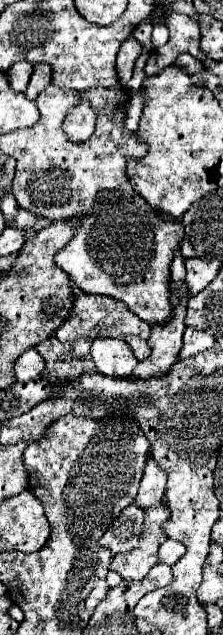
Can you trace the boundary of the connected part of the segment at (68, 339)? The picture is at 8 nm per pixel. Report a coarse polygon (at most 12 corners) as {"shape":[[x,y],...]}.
{"shape":[[79,293],[55,333],[75,339],[141,335],[149,325],[121,301]]}

